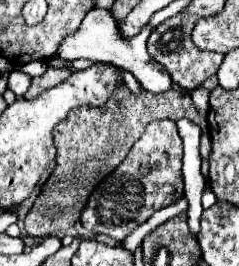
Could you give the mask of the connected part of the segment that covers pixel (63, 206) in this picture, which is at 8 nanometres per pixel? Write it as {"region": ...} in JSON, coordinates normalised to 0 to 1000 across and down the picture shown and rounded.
{"region":[[[515,323],[464,353],[431,406],[297,414],[289,436],[222,489],[238,624],[180,692],[138,782],[105,812],[113,880],[197,895],[247,887],[247,872],[297,857],[331,827],[339,789],[356,782],[397,699],[523,602],[565,526],[582,526],[582,511],[607,496],[607,474],[640,451],[682,444],[799,444],[799,459],[833,466],[841,496],[866,504],[866,444],[824,421],[799,361],[766,361],[741,338],[699,338],[690,353],[632,353],[615,338],[590,338],[582,353],[556,353],[531,323]]]}

